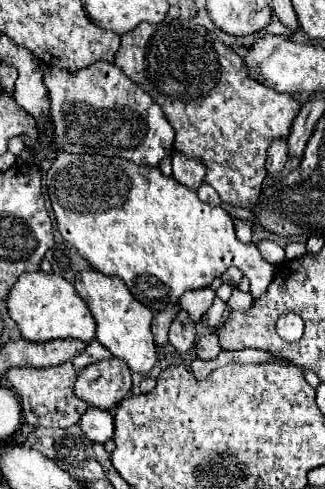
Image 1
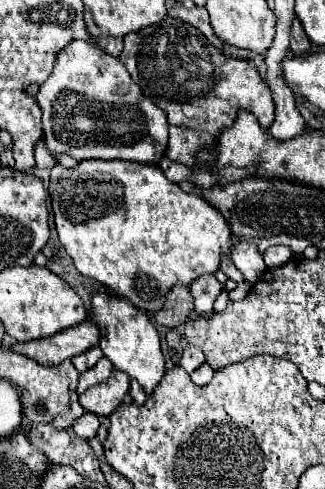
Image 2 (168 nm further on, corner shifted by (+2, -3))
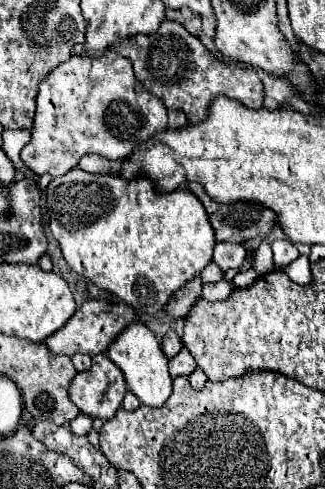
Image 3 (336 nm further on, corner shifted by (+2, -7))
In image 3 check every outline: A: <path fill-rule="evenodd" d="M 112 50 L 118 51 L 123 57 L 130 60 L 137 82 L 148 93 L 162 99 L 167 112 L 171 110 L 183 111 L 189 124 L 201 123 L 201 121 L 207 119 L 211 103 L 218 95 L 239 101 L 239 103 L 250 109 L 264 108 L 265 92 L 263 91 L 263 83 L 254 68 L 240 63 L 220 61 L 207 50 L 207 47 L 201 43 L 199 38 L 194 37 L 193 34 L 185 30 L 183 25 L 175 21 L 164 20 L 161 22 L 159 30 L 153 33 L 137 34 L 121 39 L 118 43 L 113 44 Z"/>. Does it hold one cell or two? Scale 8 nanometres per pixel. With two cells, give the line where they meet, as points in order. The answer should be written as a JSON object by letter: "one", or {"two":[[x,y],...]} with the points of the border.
{"A":"one"}

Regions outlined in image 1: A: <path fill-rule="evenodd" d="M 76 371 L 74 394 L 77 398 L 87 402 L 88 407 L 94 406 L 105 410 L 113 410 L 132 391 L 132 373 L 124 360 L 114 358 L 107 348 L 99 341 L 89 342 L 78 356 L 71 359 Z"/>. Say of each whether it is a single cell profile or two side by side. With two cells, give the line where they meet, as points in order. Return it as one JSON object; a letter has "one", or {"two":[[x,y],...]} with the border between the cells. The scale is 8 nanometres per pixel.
{"A":{"two":[[113,358],[95,361],[78,371]]}}

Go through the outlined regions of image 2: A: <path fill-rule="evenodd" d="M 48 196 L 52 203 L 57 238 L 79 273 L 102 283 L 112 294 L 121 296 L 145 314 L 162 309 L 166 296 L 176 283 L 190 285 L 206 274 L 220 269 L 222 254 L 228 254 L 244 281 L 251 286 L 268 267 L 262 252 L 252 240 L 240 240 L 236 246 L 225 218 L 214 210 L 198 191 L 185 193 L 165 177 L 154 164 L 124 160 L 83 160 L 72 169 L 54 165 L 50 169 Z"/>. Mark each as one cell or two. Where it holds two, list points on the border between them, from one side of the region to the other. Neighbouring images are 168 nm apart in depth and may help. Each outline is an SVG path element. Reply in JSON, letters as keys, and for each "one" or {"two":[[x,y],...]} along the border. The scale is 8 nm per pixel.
{"A":"one"}

